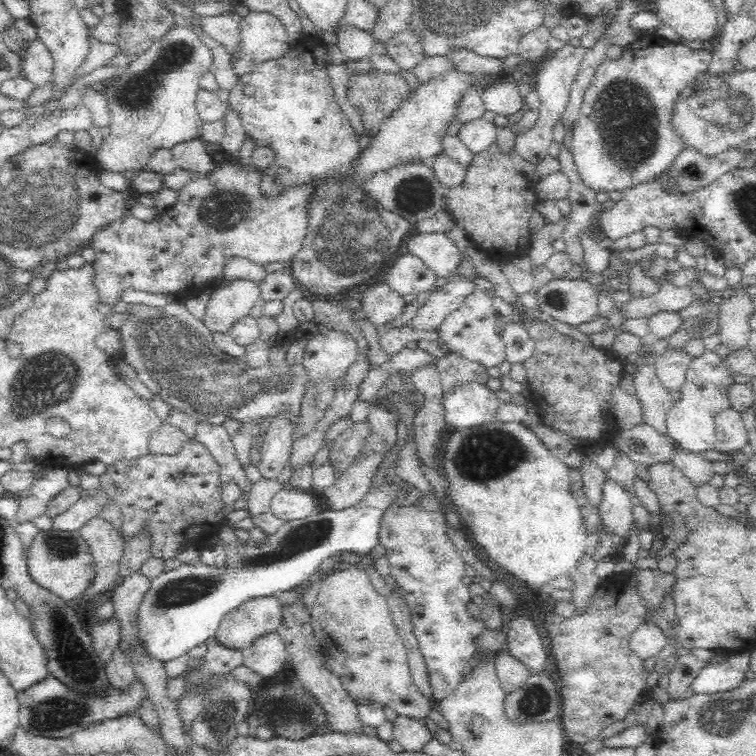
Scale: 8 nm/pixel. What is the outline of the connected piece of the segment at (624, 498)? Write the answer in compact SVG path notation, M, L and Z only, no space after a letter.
M604 482L604 500L599 507L601 521L609 533L627 540L632 534L634 501L618 482Z

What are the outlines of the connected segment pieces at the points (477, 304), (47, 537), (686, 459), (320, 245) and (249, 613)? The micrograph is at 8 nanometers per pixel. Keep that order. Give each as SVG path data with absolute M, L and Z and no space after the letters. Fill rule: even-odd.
M476 290L474 294L470 294L464 300L460 308L452 314L448 314L444 322L440 324L439 338L448 346L449 352L458 352L470 360L479 362L487 369L498 367L506 360L506 355L505 344L501 341L501 335L495 331L497 313L492 302L492 295Z
M40 530L26 554L32 579L69 603L84 596L98 575L91 549L78 531Z
M674 448L671 463L693 484L694 489L709 484L715 473L710 461L682 448Z
M318 36L306 37L300 43L298 47L290 48L289 52L280 59L265 61L264 63L258 63L256 65L252 65L250 68L250 72L242 77L238 78L238 84L230 90L230 98L229 98L229 106L238 113L240 117L243 129L248 137L254 141L256 146L265 147L270 149L272 153L274 153L275 160L274 163L263 172L261 176L261 181L259 184L260 192L262 196L266 200L274 200L278 196L282 196L286 190L290 190L290 188L301 187L304 188L304 185L309 184L311 187L311 195L307 200L307 229L306 234L303 236L301 240L300 248L294 253L294 256L287 263L289 267L289 273L292 275L295 284L298 284L302 290L304 290L304 298L308 301L311 300L322 300L322 301L333 301L335 297L344 296L347 293L356 294L359 289L364 287L370 287L372 284L372 280L374 278L378 278L378 274L384 275L390 264L393 264L394 257L398 256L396 252L404 243L404 238L408 236L408 230L410 230L412 224L408 219L398 214L397 212L390 211L384 207L384 205L378 203L376 199L364 187L362 187L362 183L358 183L356 180L356 170L354 167L357 166L359 162L361 153L361 146L358 143L358 135L352 129L350 125L350 121L348 117L343 113L340 106L338 106L335 98L334 98L334 90L331 87L331 80L328 76L328 70L326 70L326 66L331 62L330 56L328 56L328 52L325 48L325 45L319 39ZM246 86L252 86L254 88L254 94L252 96L248 96L246 92L244 92L244 88Z
M261 596L248 599L234 611L225 614L214 634L214 643L231 650L242 651L251 648L258 637L276 632L282 622L282 603L277 596Z

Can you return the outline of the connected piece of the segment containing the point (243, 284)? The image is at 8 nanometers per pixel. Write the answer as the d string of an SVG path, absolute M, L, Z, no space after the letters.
M233 279L224 287L217 286L210 295L202 320L214 334L226 334L241 318L250 314L250 309L259 300L258 282Z

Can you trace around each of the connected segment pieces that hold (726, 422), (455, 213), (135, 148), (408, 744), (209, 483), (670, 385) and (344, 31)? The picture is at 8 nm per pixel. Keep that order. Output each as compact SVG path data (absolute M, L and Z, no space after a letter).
M734 409L722 412L717 418L716 438L713 450L724 455L749 449L748 435L741 413Z
M489 146L488 150L475 155L474 161L467 168L464 182L456 188L446 190L443 202L445 210L458 223L462 230L466 230L471 242L480 249L488 250L496 254L504 254L506 258L516 253L518 248L524 248L528 244L528 220L533 215L533 210L538 198L535 195L534 183L524 175L518 173L510 158L502 153L498 146Z
M178 26L104 84L102 89L110 110L111 132L94 154L101 169L120 173L146 170L157 151L172 151L179 144L201 139L197 93L201 90L200 80L212 65L211 50L194 30Z
M398 715L392 721L393 738L406 752L418 752L432 739L432 734L424 724L408 716Z
M196 440L184 442L180 450L172 456L152 456L146 453L138 458L113 462L99 476L99 489L104 490L120 508L123 540L128 543L141 535L150 537L150 557L163 562L178 556L190 547L201 548L207 544L208 537L217 535L226 525L231 524L224 512L225 504L222 497L226 494L226 489L222 488L218 461Z
M668 349L656 361L656 374L669 392L679 391L693 359L685 350Z
M344 26L338 30L338 50L347 61L360 61L373 53L373 37L371 32L356 26Z

